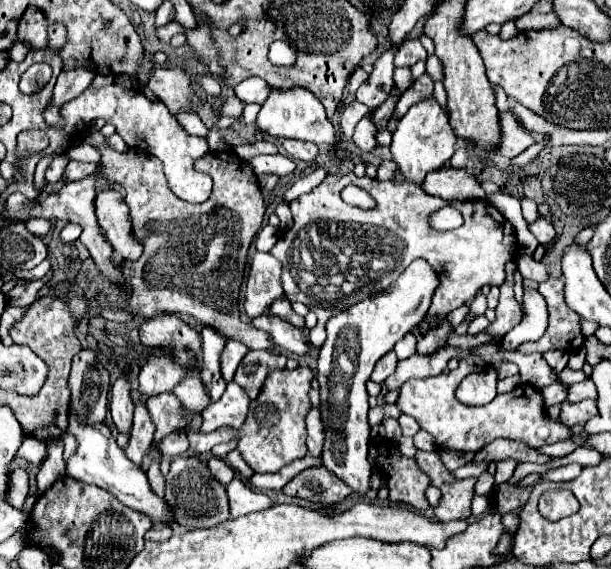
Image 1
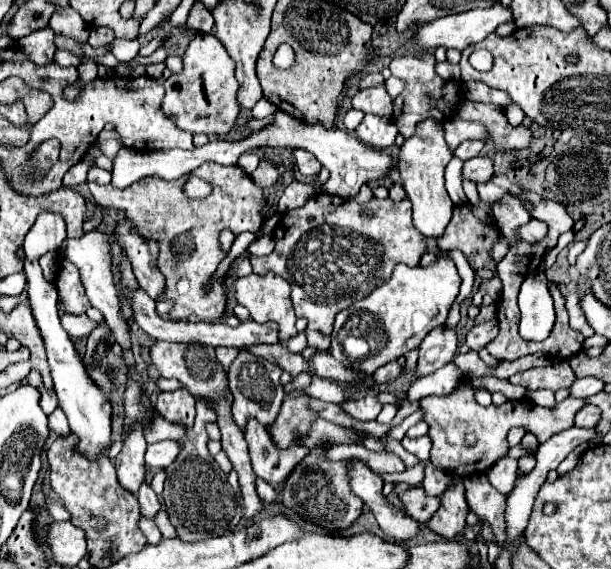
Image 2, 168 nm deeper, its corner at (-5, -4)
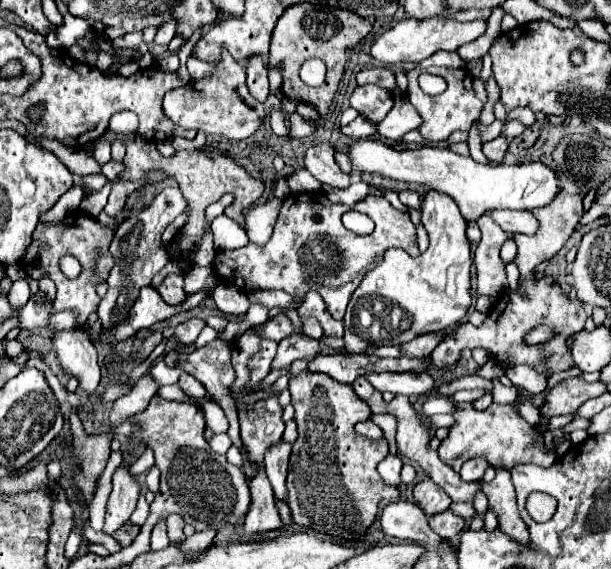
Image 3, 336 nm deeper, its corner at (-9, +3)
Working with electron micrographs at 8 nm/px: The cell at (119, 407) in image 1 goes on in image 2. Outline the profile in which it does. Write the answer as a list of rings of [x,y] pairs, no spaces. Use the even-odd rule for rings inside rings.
[[[134,425],[132,433],[124,439],[122,453],[118,453],[114,461],[122,489],[128,489],[132,495],[138,493],[146,475],[144,453],[146,453],[146,441],[142,435],[142,425]]]

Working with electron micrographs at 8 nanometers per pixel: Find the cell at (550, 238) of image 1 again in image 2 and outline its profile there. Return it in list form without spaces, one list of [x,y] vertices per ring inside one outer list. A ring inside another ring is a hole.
[[[530,219],[526,225],[522,225],[522,229],[518,229],[518,235],[522,241],[526,243],[538,243],[546,233],[546,223],[538,221],[538,219]]]

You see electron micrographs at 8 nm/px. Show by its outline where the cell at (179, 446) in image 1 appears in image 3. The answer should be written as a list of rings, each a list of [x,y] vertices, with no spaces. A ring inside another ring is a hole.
[[[148,446],[148,448],[144,450],[144,454],[132,464],[132,472],[140,474],[140,472],[146,472],[148,468],[152,468],[152,466],[154,466],[154,452],[152,452],[152,448]]]

